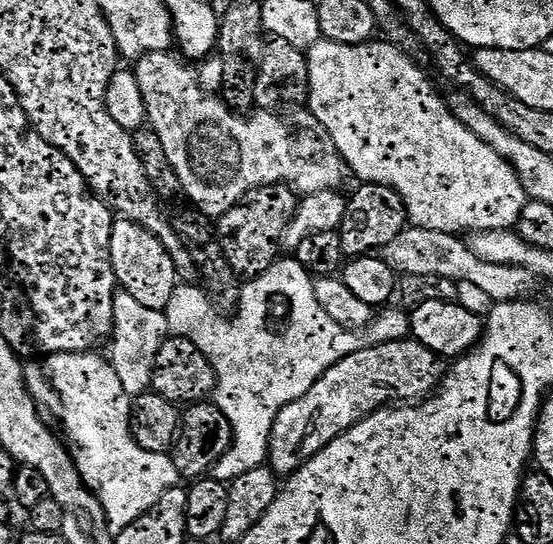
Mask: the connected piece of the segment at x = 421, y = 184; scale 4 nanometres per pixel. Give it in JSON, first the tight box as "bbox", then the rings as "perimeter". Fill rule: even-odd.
{"bbox":[308,38,528,237],"perimeter":[[[378,38],[371,39],[365,44],[337,44],[331,40],[320,39],[308,51],[308,109],[328,130],[332,142],[335,143],[335,150],[342,157],[343,165],[349,171],[351,168],[359,176],[359,181],[379,184],[398,193],[406,206],[409,223],[415,228],[436,230],[456,237],[482,231],[513,229],[528,202],[528,197],[510,164],[487,147],[480,138],[470,140],[470,136],[466,136],[466,132],[462,132],[458,124],[454,124],[454,132],[446,132],[444,118],[436,120],[438,126],[434,124],[434,128],[438,130],[432,132],[448,136],[424,136],[432,132],[422,128],[396,128],[400,126],[400,122],[394,120],[396,112],[372,112],[384,110],[384,106],[376,104],[376,100],[386,100],[376,98],[376,78],[382,72],[384,64],[374,62],[374,58],[388,58],[396,64],[396,46]]]}

